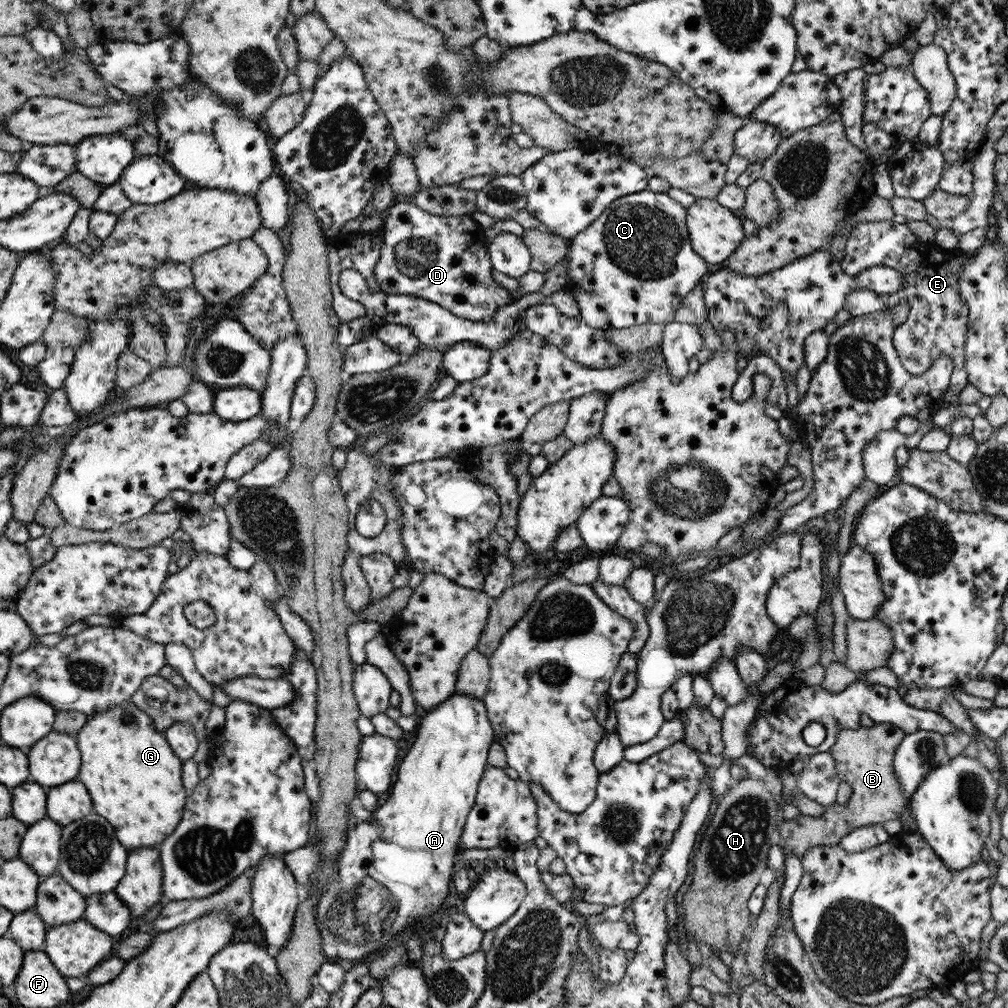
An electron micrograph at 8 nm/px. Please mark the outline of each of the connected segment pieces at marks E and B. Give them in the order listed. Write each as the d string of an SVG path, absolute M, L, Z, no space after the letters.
M892 219L862 222L853 228L845 242L845 255L841 260L844 272L852 278L872 266L888 266L902 272L906 286L900 290L898 298L910 302L910 311L903 328L893 332L897 355L903 367L912 375L924 373L940 353L948 355L954 362L954 368L940 408L958 408L961 404L959 393L969 384L964 353L968 332L968 303L960 295L958 282L966 260L976 251L943 249L935 241L924 242L912 233L907 224L896 224Z
M874 723L870 727L856 730L844 729L838 733L836 743L830 747L830 754L836 762L836 774L850 784L852 795L845 805L830 804L822 816L802 815L779 824L778 845L785 855L794 853L802 858L814 846L838 845L850 831L860 826L882 825L886 820L900 820L908 800L894 774L894 753L906 732L896 725Z

